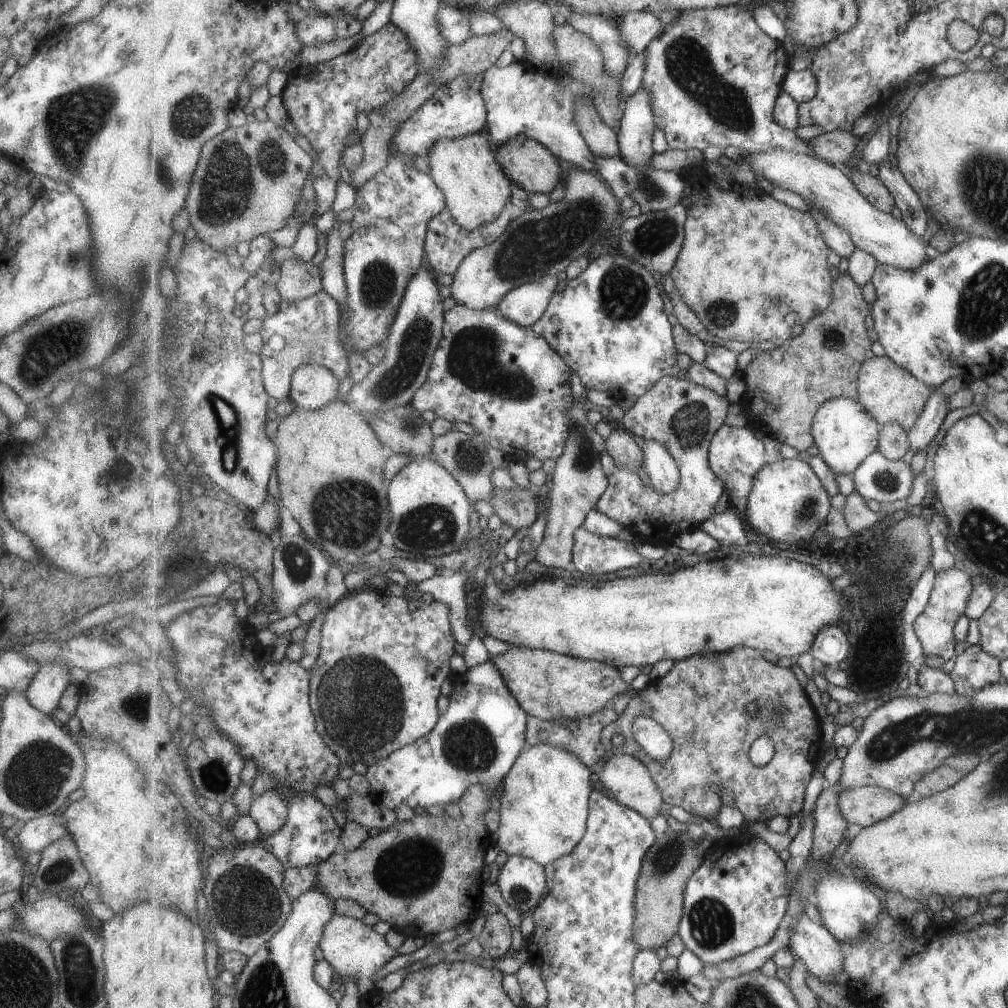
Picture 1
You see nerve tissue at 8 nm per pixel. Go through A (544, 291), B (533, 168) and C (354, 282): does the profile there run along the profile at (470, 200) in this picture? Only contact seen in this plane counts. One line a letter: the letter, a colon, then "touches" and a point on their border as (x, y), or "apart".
A: apart
B: touches (503, 169)
C: touches (439, 188)

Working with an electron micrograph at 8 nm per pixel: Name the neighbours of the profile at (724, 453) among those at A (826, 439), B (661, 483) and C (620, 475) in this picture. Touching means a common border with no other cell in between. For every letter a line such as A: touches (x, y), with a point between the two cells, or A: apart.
A: apart
B: apart
C: touches (709, 459)

